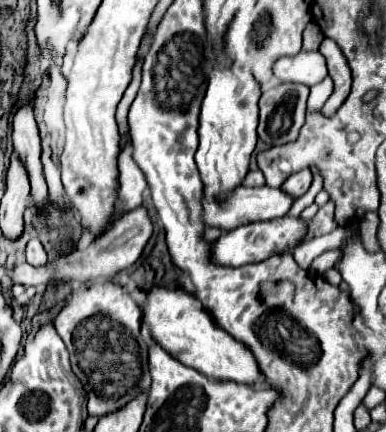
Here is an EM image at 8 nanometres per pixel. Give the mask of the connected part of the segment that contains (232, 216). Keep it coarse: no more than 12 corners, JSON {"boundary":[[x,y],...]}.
{"boundary":[[241,186],[229,202],[203,200],[205,224],[233,230],[285,216],[281,188]]}

